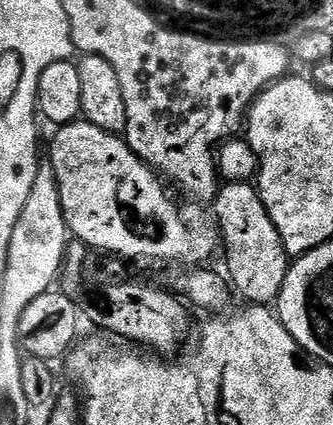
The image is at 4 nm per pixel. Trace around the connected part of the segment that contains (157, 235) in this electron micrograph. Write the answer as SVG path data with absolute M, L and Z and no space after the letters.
M82 118L74 120L71 124L56 127L54 132L55 137L51 140L51 156L49 156L49 162L53 166L53 172L57 174L57 188L61 190L61 204L63 213L65 214L68 233L70 233L78 243L86 244L88 249L94 251L96 248L99 252L112 252L115 256L124 256L127 260L180 260L180 262L183 263L180 265L183 266L202 265L214 254L215 246L217 250L216 233L214 231L212 231L212 233L202 232L199 228L190 228L190 226L183 221L183 216L179 213L179 208L175 205L174 198L167 193L168 185L165 183L164 177L160 176L151 165L146 164L146 162L128 146L126 139L124 139L122 135L101 130Z

